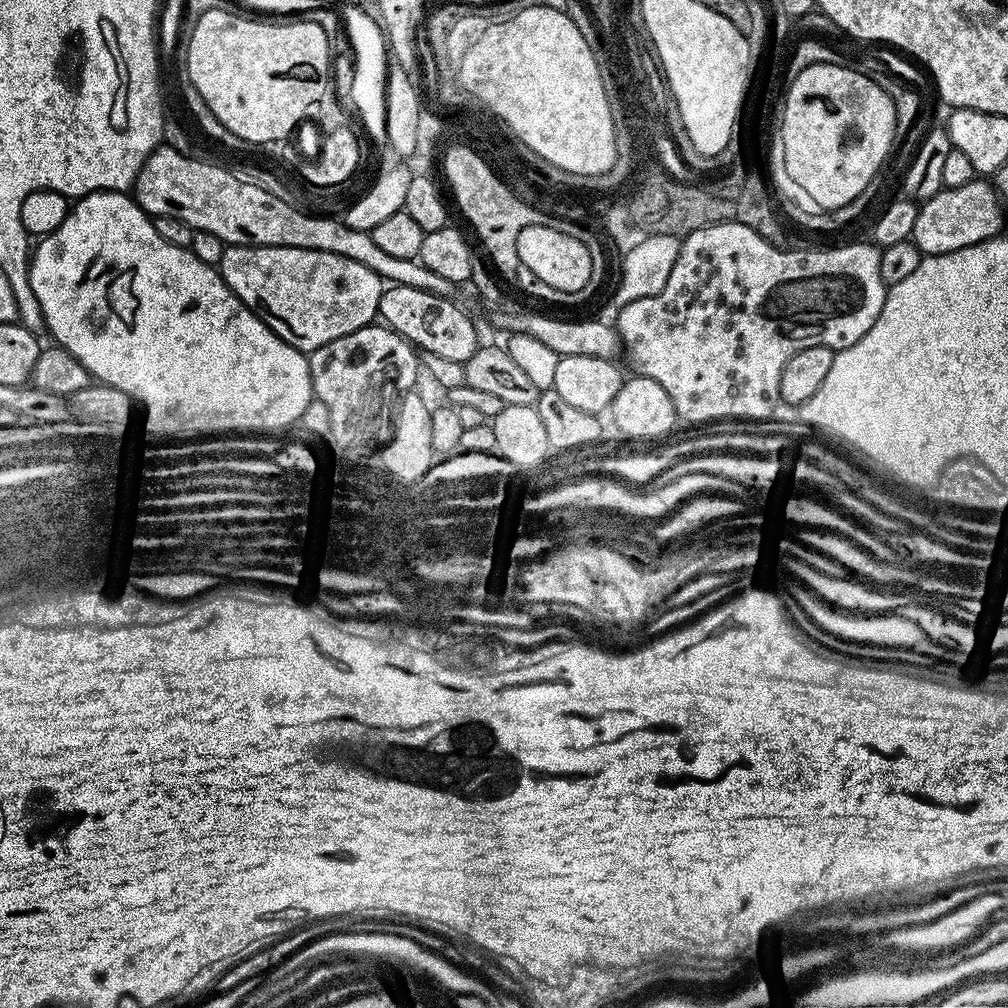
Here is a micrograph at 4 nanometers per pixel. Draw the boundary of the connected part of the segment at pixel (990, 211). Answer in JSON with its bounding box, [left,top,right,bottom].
[910,178,1004,256]

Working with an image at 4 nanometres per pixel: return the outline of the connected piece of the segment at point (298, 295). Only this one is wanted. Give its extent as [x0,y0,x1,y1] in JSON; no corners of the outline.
[218,244,386,354]

